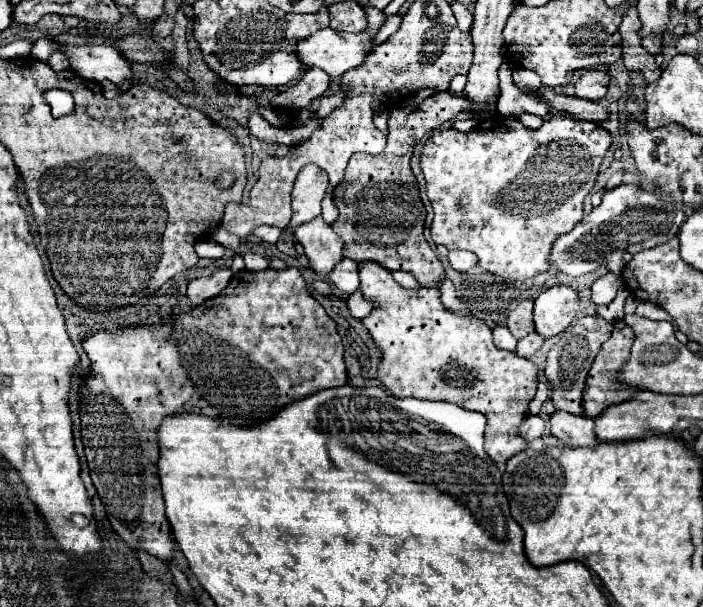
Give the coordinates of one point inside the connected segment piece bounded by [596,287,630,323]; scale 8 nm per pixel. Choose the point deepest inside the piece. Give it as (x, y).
(613, 312)

